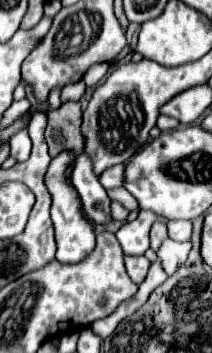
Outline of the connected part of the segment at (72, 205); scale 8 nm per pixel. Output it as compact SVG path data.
M61 152L61 156L51 160L51 166L45 174L45 184L51 190L53 196L53 206L51 206L51 220L55 226L55 240L57 240L57 260L63 264L77 264L83 262L95 248L95 234L91 224L83 218L83 206L81 200L77 196L77 190L71 188L65 180L65 170L71 162L71 154L69 152Z

